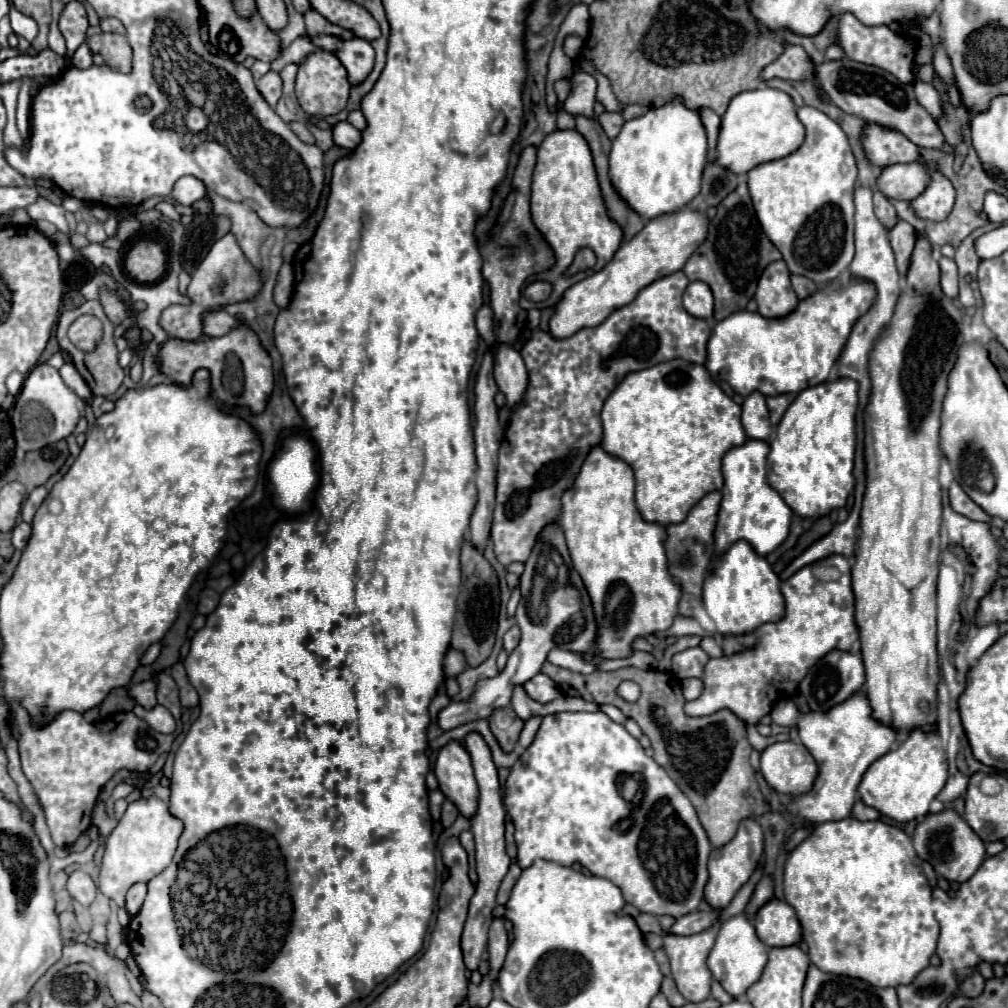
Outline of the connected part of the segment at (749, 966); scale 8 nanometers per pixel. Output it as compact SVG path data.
M741 912L725 920L717 934L715 946L707 958L707 968L711 970L713 978L725 988L725 992L729 992L733 998L743 996L747 988L755 984L755 980L759 980L765 964L767 964L767 946L757 938L753 922L747 916L747 912Z

